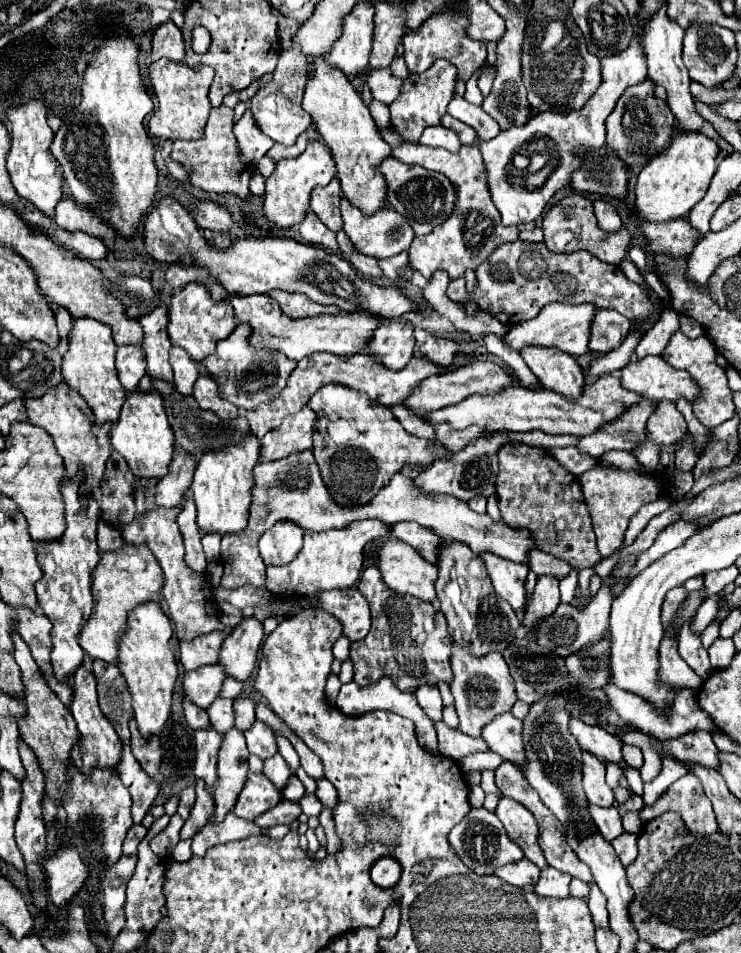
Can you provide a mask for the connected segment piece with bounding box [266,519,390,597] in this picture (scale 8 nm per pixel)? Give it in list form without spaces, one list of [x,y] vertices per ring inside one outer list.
[[[364,519],[354,521],[354,525],[348,525],[346,529],[330,529],[330,531],[306,531],[304,547],[290,565],[282,567],[268,567],[266,571],[266,589],[276,597],[316,597],[318,591],[330,591],[330,589],[346,589],[358,583],[364,557],[362,549],[366,543],[382,539],[388,535],[388,525],[380,519]]]

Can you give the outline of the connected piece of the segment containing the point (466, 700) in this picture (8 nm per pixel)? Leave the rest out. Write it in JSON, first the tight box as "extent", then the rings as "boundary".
{"extent":[450,645,516,737],"boundary":[[[460,645],[452,647],[450,663],[454,673],[450,689],[458,709],[458,731],[470,737],[480,737],[482,725],[490,723],[498,713],[510,711],[512,705],[516,703],[516,693],[514,693],[508,665],[500,653],[488,653],[484,657],[476,657],[470,653],[470,649]]]}

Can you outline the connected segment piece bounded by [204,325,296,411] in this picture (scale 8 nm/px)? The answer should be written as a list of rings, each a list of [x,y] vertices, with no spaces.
[[[238,325],[226,339],[216,345],[216,353],[204,363],[204,367],[218,381],[220,395],[246,411],[274,401],[276,395],[286,387],[286,379],[296,365],[288,357],[282,357],[282,353],[266,353],[250,347],[246,341],[248,335],[250,329],[246,329],[246,325]]]

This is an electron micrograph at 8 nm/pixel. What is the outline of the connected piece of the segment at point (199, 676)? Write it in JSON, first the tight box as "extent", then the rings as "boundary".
{"extent":[184,663,226,709],"boundary":[[[220,663],[188,671],[184,677],[184,693],[202,709],[206,709],[222,691],[226,671]]]}

